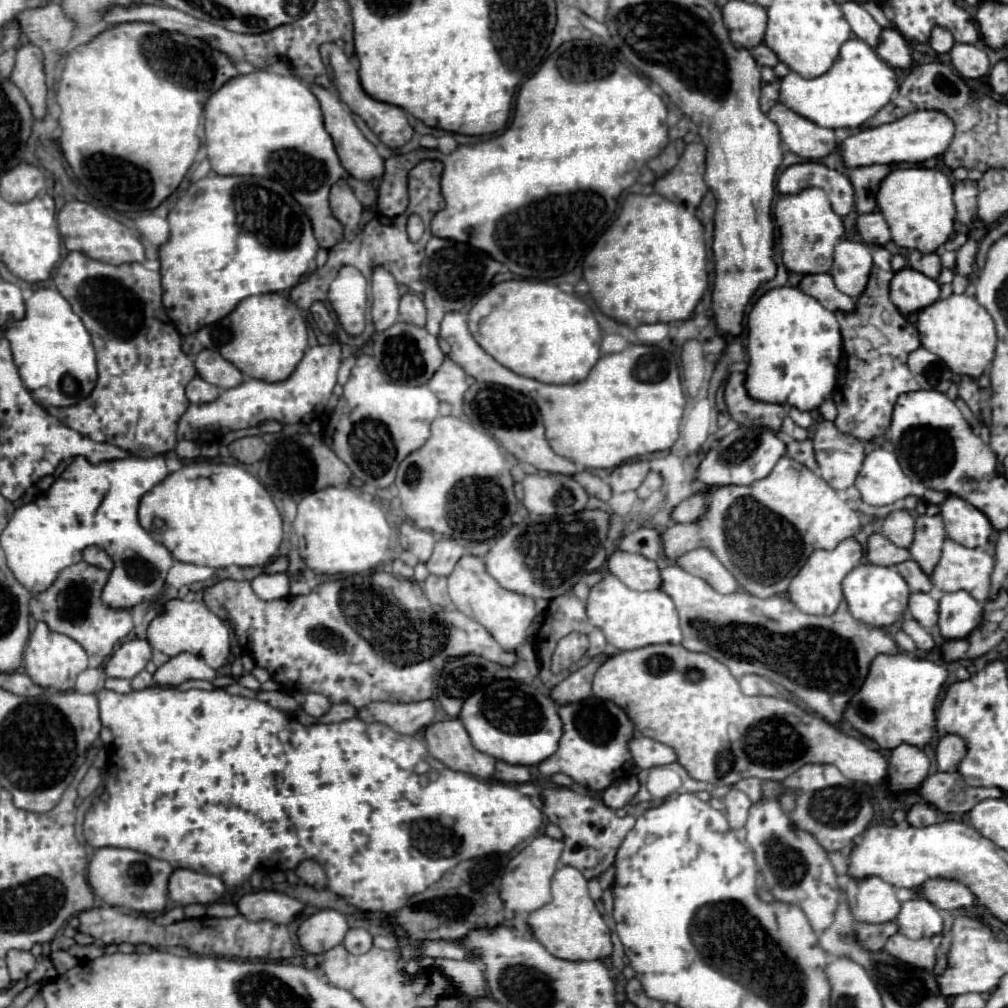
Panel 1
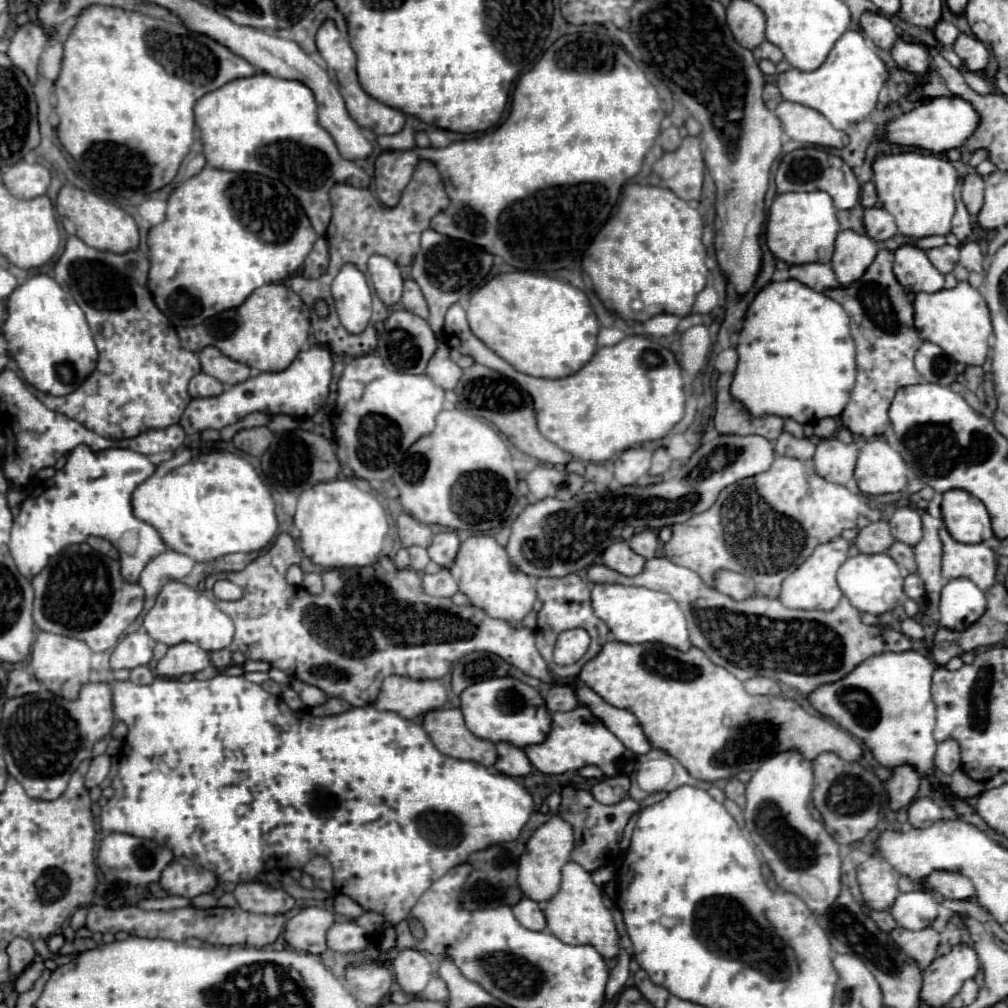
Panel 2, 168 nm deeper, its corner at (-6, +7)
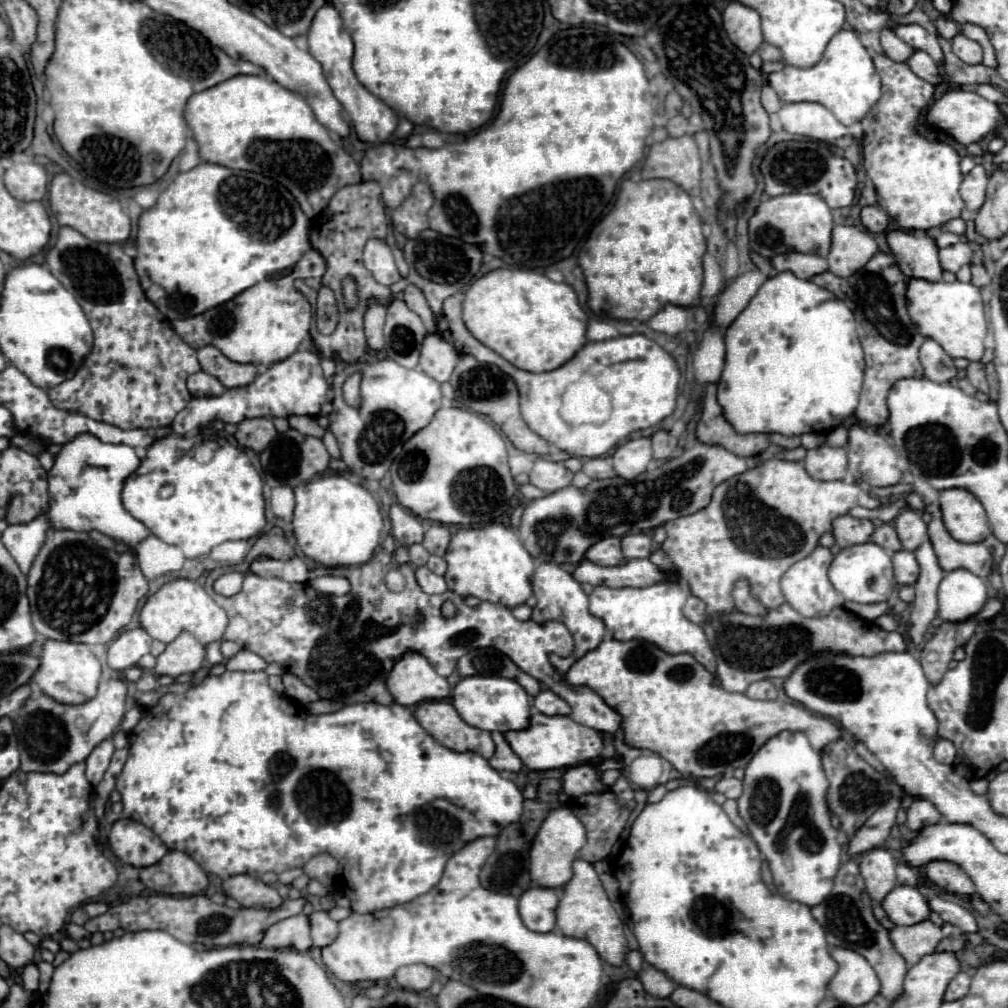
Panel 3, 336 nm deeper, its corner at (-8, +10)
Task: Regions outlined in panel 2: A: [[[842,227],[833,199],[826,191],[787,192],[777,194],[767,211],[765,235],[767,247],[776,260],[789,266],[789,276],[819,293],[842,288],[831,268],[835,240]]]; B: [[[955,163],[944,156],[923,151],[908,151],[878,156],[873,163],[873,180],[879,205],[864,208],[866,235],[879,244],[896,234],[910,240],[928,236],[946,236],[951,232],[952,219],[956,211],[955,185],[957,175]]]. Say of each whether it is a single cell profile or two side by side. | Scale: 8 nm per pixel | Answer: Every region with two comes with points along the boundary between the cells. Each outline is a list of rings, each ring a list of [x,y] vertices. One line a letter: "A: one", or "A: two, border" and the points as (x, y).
A: two, border (829, 264), (826, 262), (807, 262), (789, 266)
B: two, border (879, 205), (892, 216), (898, 233)

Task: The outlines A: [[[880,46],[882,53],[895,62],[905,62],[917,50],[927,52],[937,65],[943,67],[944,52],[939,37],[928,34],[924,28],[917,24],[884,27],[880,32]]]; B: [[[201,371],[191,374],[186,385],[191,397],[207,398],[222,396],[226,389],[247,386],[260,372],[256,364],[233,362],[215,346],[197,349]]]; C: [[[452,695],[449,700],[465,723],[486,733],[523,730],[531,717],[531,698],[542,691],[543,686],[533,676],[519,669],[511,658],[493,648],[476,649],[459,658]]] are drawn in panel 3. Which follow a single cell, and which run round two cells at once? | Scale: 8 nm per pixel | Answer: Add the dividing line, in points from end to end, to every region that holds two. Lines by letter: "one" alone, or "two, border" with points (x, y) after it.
A: two, border (891, 26), (891, 30), (898, 37), (916, 50)
B: two, border (201, 371), (212, 375), (225, 389)
C: two, border (457, 678), (476, 674), (507, 677), (513, 679), (530, 698)

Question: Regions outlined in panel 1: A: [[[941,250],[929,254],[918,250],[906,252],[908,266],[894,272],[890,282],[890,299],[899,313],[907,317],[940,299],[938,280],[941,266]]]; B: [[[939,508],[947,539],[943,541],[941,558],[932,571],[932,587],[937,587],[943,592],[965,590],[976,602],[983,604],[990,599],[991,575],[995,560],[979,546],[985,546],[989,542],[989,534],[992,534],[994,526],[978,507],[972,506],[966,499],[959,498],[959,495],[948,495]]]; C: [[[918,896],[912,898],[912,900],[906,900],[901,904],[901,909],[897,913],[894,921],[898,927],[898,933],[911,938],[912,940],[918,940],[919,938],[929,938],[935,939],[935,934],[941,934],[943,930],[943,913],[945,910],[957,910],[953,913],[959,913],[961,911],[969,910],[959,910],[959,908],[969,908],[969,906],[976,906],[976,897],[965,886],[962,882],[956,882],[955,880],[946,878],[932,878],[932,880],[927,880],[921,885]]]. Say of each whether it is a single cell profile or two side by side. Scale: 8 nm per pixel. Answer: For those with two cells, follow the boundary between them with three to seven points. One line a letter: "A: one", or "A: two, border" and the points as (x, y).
A: two, border (907, 266), (913, 267), (935, 280)
B: two, border (947, 538), (956, 541), (960, 545), (978, 548)
C: two, border (921, 897), (930, 901), (943, 912)

